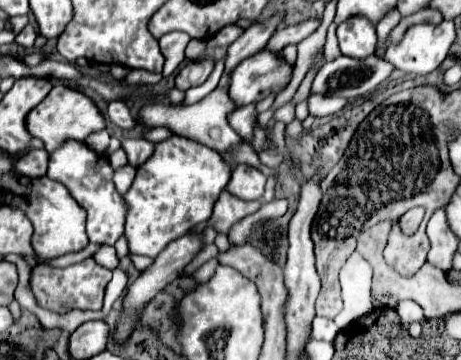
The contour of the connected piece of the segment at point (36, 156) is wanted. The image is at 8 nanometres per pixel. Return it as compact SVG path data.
M30 150L26 156L22 156L16 164L22 174L28 176L44 176L48 170L48 152L46 150Z

